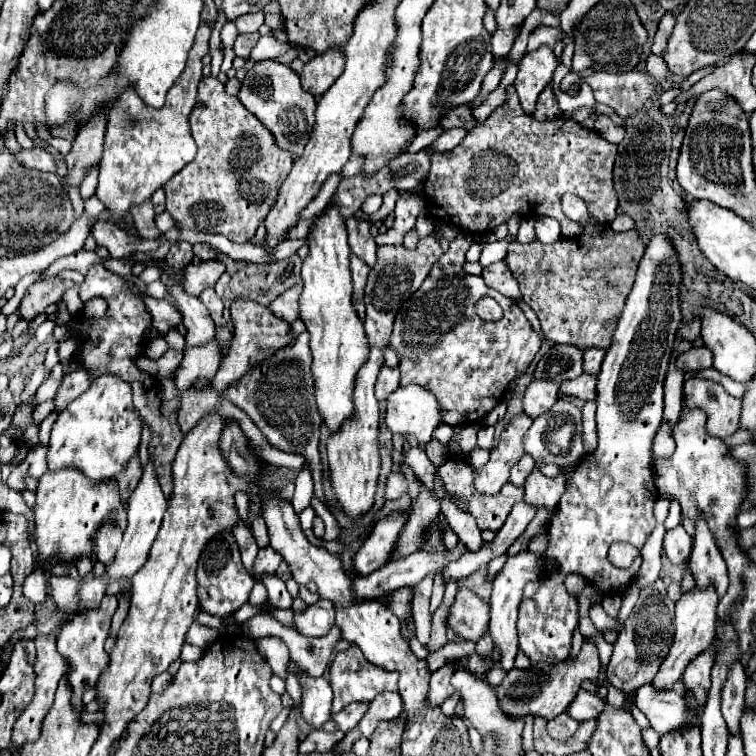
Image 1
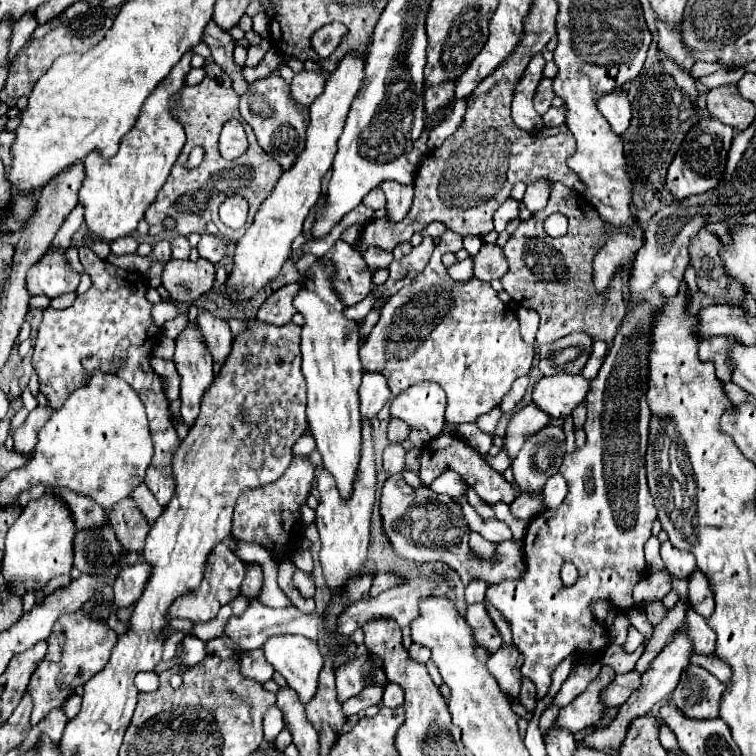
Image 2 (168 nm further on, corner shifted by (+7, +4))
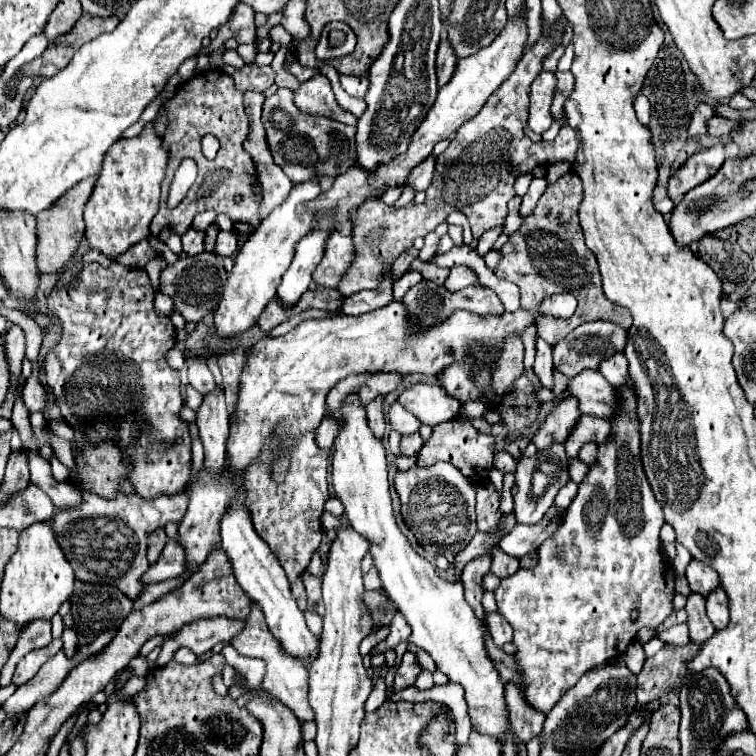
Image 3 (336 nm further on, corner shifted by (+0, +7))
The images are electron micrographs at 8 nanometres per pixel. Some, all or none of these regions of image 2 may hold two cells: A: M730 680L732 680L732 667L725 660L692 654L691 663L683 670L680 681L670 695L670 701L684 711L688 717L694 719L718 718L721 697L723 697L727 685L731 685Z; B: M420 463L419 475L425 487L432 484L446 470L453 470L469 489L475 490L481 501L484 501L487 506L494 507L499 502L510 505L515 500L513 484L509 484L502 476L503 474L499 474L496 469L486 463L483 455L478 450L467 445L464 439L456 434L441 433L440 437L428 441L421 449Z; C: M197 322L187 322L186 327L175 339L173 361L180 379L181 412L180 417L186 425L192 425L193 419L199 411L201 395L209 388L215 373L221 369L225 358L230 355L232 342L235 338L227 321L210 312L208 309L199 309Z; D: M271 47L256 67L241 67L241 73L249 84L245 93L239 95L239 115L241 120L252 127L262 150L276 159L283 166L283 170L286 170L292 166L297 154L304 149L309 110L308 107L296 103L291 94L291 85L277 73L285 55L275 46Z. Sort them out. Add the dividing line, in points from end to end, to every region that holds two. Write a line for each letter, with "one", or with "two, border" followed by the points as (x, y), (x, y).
A: two, border (690, 663), (702, 665), (726, 685)
B: one
C: two, border (198, 321), (210, 352), (212, 369), (215, 372)
D: two, border (276, 72), (272, 71), (268, 75), (256, 78), (249, 83)

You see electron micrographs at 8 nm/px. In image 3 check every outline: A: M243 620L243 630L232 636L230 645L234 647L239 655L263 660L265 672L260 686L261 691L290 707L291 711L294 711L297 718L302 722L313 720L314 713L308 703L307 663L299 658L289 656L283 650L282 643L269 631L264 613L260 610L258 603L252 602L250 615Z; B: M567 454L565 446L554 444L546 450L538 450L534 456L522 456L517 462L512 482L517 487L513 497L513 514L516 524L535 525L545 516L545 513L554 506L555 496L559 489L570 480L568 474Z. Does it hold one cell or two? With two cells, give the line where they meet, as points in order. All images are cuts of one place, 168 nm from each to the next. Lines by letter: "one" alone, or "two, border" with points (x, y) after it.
A: one
B: one

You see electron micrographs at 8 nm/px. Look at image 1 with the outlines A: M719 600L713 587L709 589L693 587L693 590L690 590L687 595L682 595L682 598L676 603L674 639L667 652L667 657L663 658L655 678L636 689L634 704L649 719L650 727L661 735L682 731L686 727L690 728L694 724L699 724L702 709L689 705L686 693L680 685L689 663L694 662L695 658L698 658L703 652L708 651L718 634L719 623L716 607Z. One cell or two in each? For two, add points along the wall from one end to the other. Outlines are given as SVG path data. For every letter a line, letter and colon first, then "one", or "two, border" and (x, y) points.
A: two, border (649, 681), (656, 689), (671, 689), (679, 685)

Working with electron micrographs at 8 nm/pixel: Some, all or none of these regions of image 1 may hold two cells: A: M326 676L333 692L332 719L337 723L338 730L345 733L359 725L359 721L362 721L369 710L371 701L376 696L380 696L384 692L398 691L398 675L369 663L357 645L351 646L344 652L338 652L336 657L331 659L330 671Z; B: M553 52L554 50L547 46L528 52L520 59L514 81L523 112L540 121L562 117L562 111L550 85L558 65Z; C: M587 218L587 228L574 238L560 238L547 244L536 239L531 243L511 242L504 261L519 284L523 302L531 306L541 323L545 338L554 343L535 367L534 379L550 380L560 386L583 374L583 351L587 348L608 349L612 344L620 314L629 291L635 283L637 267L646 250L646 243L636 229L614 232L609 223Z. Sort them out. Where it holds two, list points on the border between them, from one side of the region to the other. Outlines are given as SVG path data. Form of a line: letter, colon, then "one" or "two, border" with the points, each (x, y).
A: two, border (369, 703), (366, 700), (352, 701), (332, 714)
B: two, border (549, 85), (538, 94), (532, 115)
C: two, border (554, 343), (571, 343), (581, 349)

